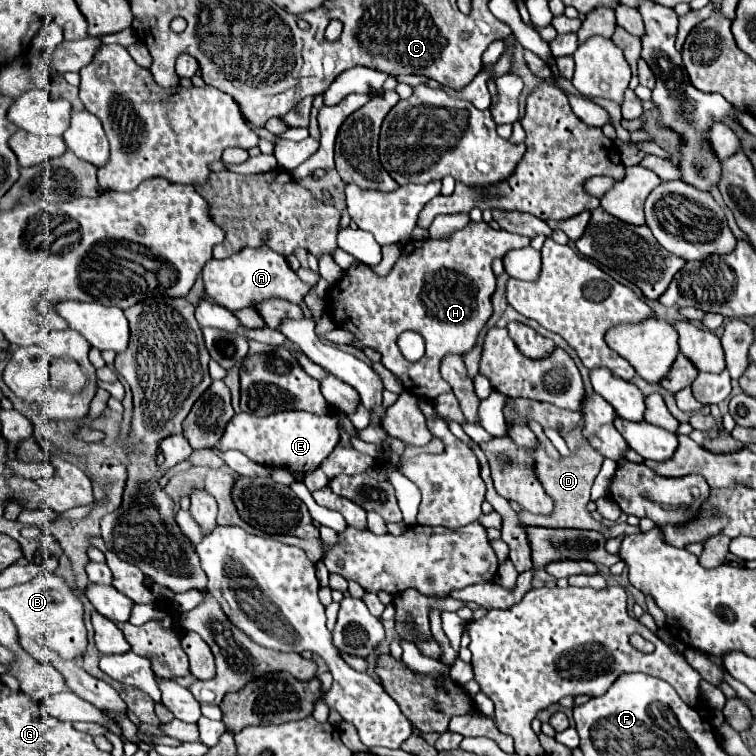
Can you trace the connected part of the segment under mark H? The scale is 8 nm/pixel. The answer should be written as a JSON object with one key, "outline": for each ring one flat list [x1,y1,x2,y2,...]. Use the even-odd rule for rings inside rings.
{"outline":[[469,222,447,242,411,240,403,246,401,258,385,278,373,274,365,264,345,270,345,276,327,296,327,312,339,328,355,334,353,346,371,346,381,352,383,366,399,376,409,394,435,400,439,394,451,392,445,390,445,380,439,374,441,360,449,354,469,354,491,316,493,260,503,258,513,248,525,248,529,242,527,236,495,230,485,222],[405,330,415,330,425,338,427,350,417,362,405,360,397,348,397,336]]}

